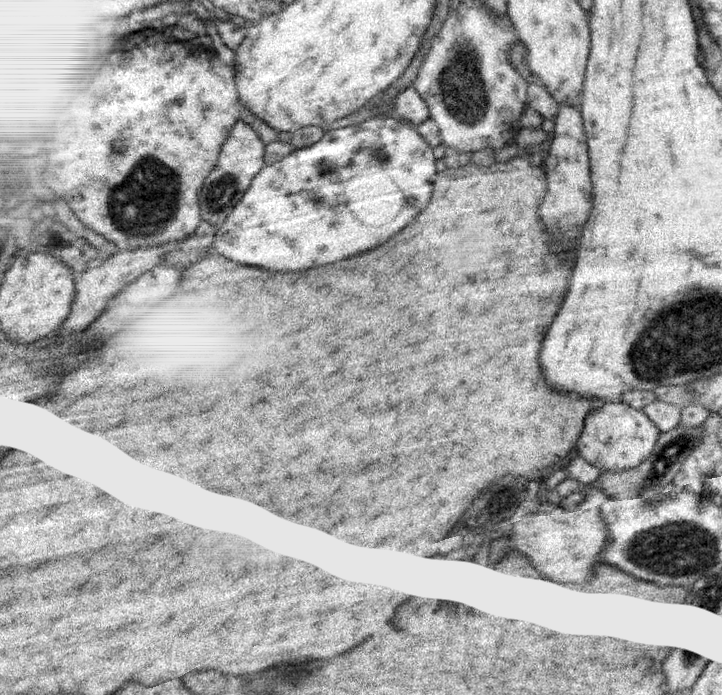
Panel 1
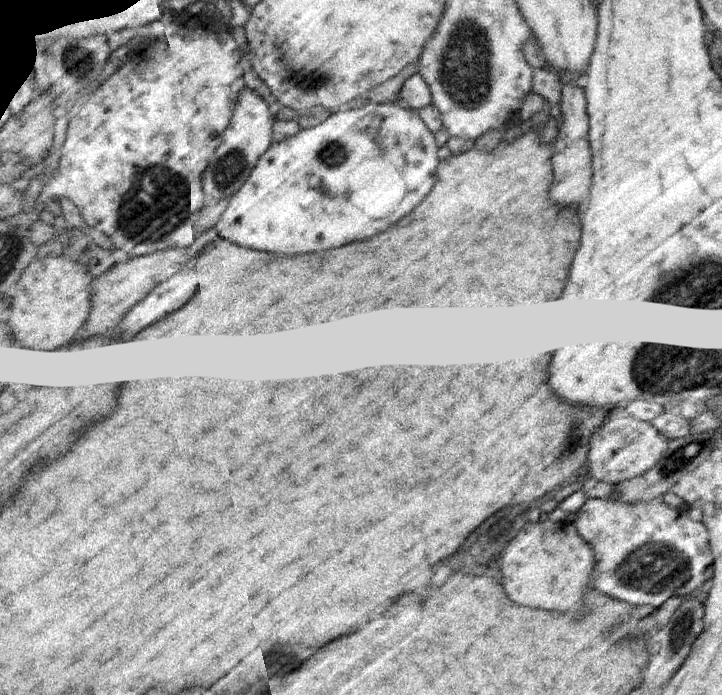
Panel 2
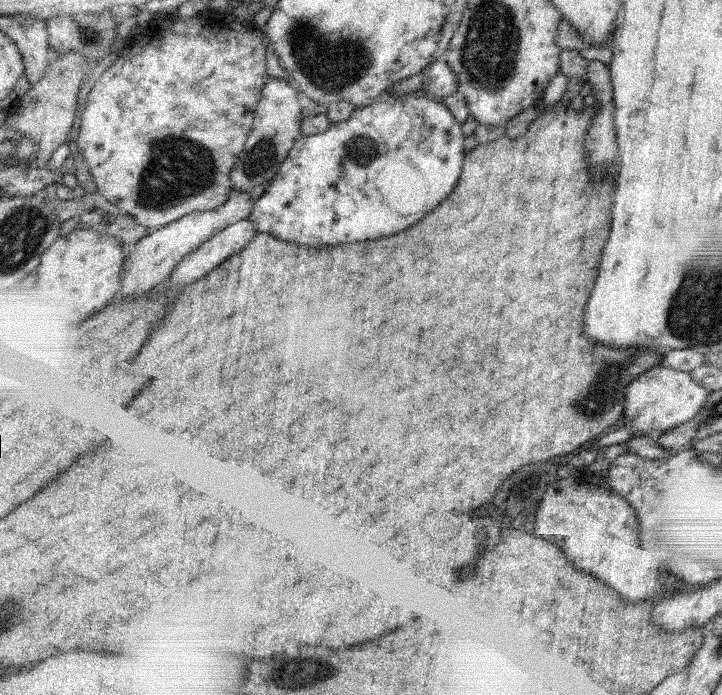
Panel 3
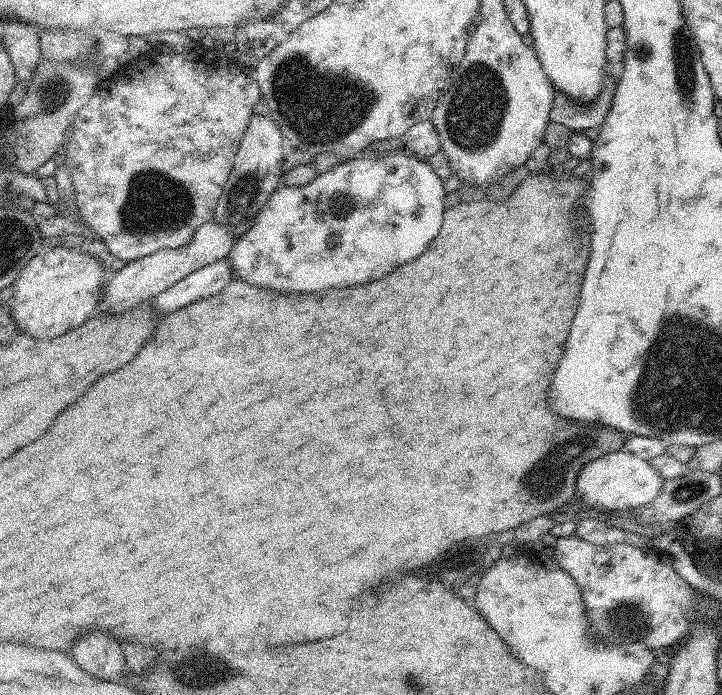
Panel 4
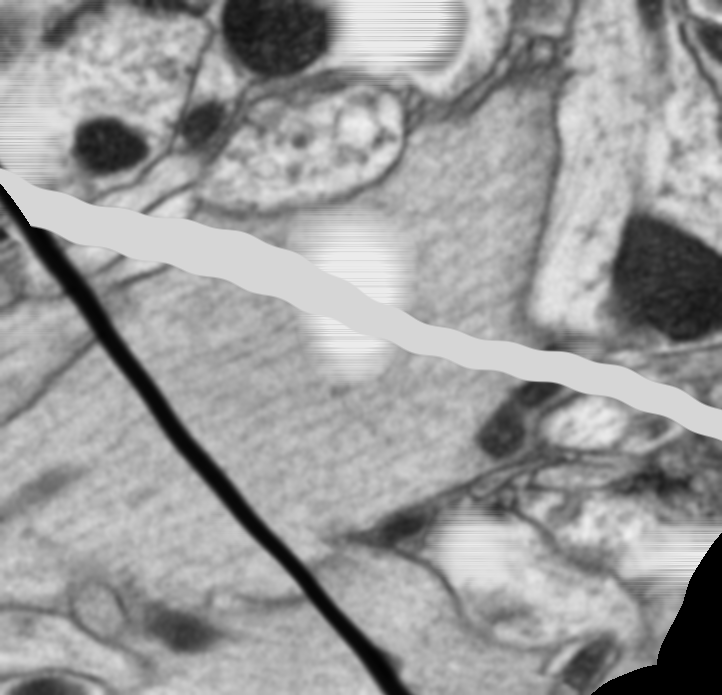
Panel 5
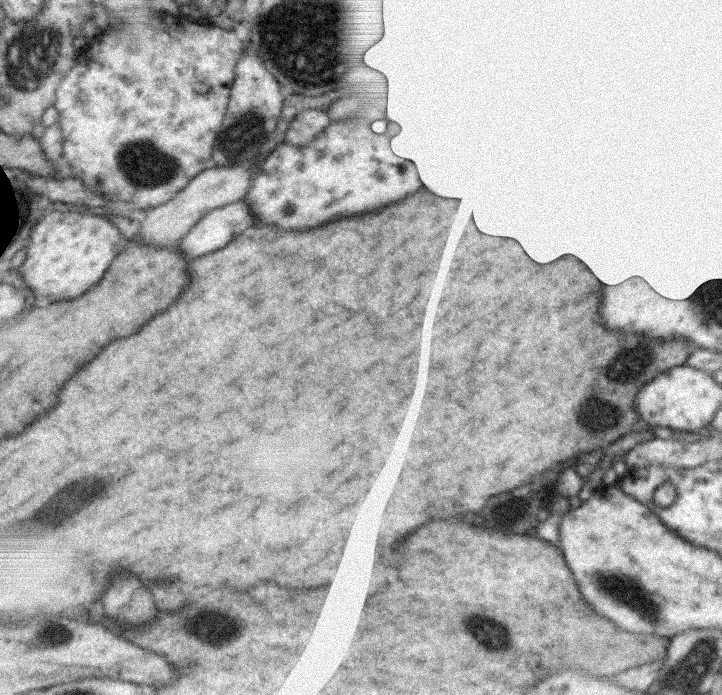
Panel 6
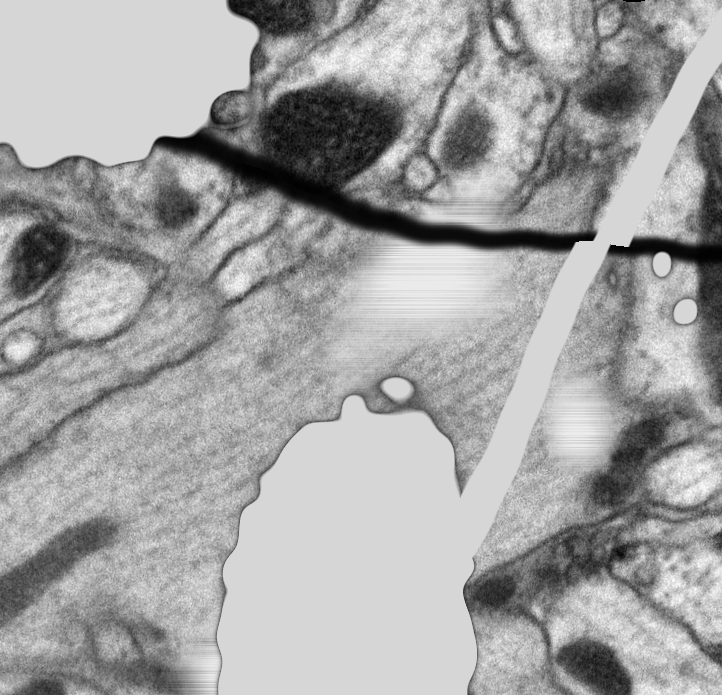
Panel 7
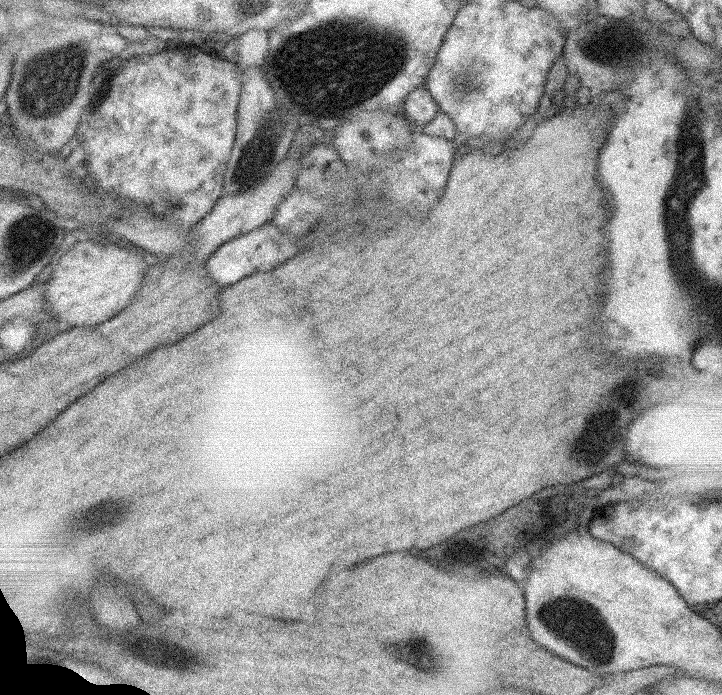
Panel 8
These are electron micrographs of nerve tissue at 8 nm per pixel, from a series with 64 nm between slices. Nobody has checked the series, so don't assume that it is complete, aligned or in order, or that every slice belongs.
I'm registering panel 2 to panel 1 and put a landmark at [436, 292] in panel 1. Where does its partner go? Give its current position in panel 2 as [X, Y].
[437, 276]

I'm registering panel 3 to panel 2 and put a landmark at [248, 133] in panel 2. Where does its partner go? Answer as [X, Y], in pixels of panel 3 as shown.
[274, 129]

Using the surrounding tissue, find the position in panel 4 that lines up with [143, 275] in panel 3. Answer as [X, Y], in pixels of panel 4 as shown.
[109, 306]

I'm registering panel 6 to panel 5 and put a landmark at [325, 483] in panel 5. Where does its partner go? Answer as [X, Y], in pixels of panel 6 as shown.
[424, 462]

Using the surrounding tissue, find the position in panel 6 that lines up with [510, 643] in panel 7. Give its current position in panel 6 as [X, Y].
[527, 569]

